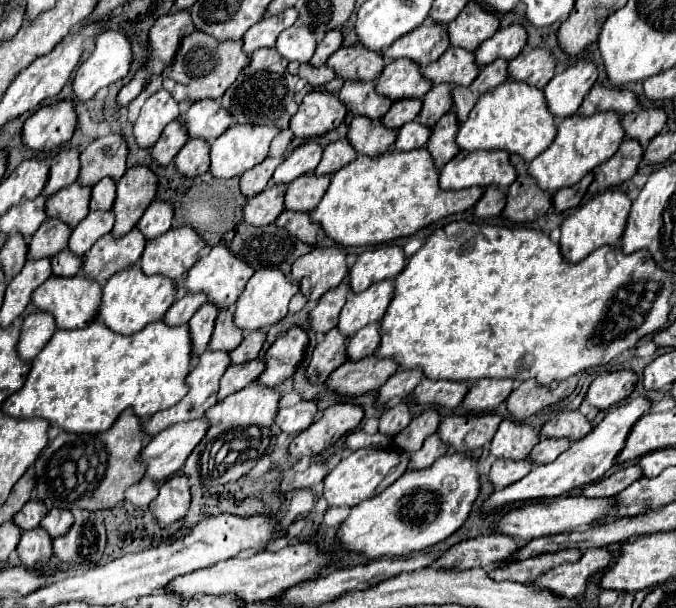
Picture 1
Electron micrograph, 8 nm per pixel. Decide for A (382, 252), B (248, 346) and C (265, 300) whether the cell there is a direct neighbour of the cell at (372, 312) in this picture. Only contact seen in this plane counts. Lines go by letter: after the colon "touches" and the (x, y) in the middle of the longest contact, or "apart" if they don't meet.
A: touches (371, 285)
B: apart
C: apart

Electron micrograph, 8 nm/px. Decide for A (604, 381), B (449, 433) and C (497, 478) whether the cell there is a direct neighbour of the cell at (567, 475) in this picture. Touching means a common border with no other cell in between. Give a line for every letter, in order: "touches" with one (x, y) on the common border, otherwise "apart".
A: touches (617, 402)
B: apart
C: touches (515, 481)

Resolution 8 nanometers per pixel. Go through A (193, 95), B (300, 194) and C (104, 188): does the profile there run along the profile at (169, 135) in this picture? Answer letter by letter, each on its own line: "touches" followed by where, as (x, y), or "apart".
A: apart
B: apart
C: apart

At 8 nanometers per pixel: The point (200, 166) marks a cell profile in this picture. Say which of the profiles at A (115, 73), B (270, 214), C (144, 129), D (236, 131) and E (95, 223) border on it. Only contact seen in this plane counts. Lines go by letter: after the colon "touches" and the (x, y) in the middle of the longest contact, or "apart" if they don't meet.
A: apart
B: apart
C: apart
D: touches (209, 157)
E: apart

